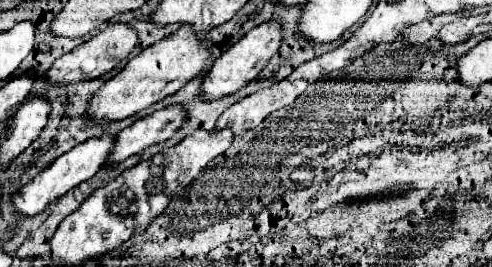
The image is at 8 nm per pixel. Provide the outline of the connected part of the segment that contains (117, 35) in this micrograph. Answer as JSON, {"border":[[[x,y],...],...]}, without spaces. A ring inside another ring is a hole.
{"border":[[[116,22],[112,26],[108,26],[106,30],[98,32],[94,38],[90,38],[88,42],[80,44],[78,48],[74,48],[72,52],[64,54],[62,58],[58,58],[52,68],[46,72],[46,76],[52,82],[80,82],[80,80],[92,80],[92,78],[100,78],[102,74],[110,72],[112,68],[116,68],[122,60],[126,60],[130,56],[130,52],[134,50],[134,46],[138,44],[138,34],[136,30],[126,24],[126,22]]]}

